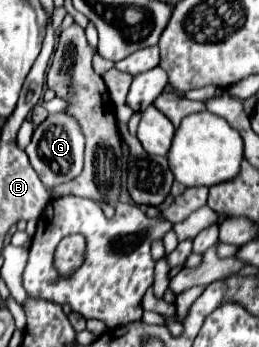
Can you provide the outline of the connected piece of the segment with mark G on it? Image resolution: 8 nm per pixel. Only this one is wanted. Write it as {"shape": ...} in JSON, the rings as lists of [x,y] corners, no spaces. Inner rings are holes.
{"shape":[[[49,114],[47,120],[43,120],[39,126],[35,126],[35,132],[33,132],[31,142],[25,148],[25,152],[29,156],[29,164],[39,174],[43,184],[47,188],[55,188],[81,174],[83,148],[85,148],[85,136],[81,132],[79,122],[71,114]]]}

